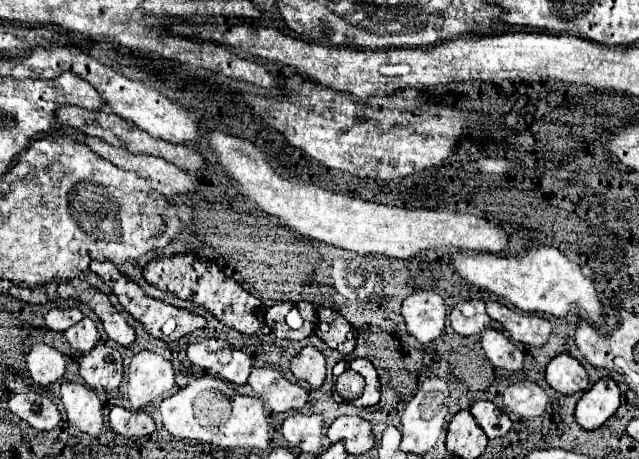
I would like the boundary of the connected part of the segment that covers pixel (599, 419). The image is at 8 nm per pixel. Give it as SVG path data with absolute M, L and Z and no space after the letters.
M600 379L578 401L574 419L582 429L594 431L594 429L602 427L616 413L618 405L620 405L618 385L612 379Z

